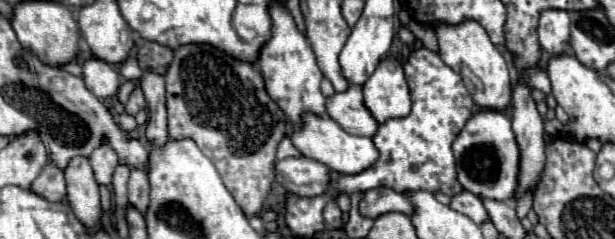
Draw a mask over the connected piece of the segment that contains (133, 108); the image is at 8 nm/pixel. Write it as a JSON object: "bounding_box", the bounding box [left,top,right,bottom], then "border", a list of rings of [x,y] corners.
{"bounding_box":[124,83,146,115],"border":[[[136,83],[134,91],[132,91],[130,99],[128,99],[128,103],[124,105],[124,109],[126,109],[126,113],[128,113],[128,115],[136,115],[136,113],[138,113],[140,109],[144,109],[144,107],[146,107],[146,101],[144,101],[144,93],[142,93],[140,85]]]}

